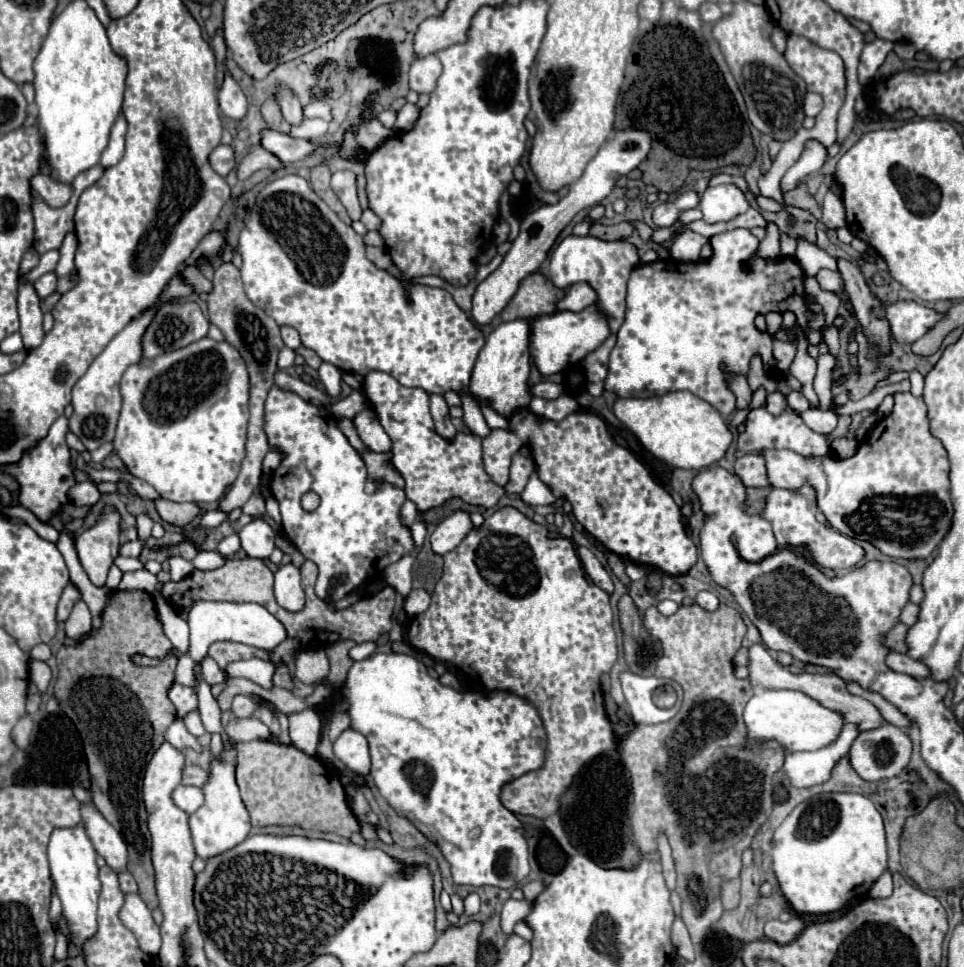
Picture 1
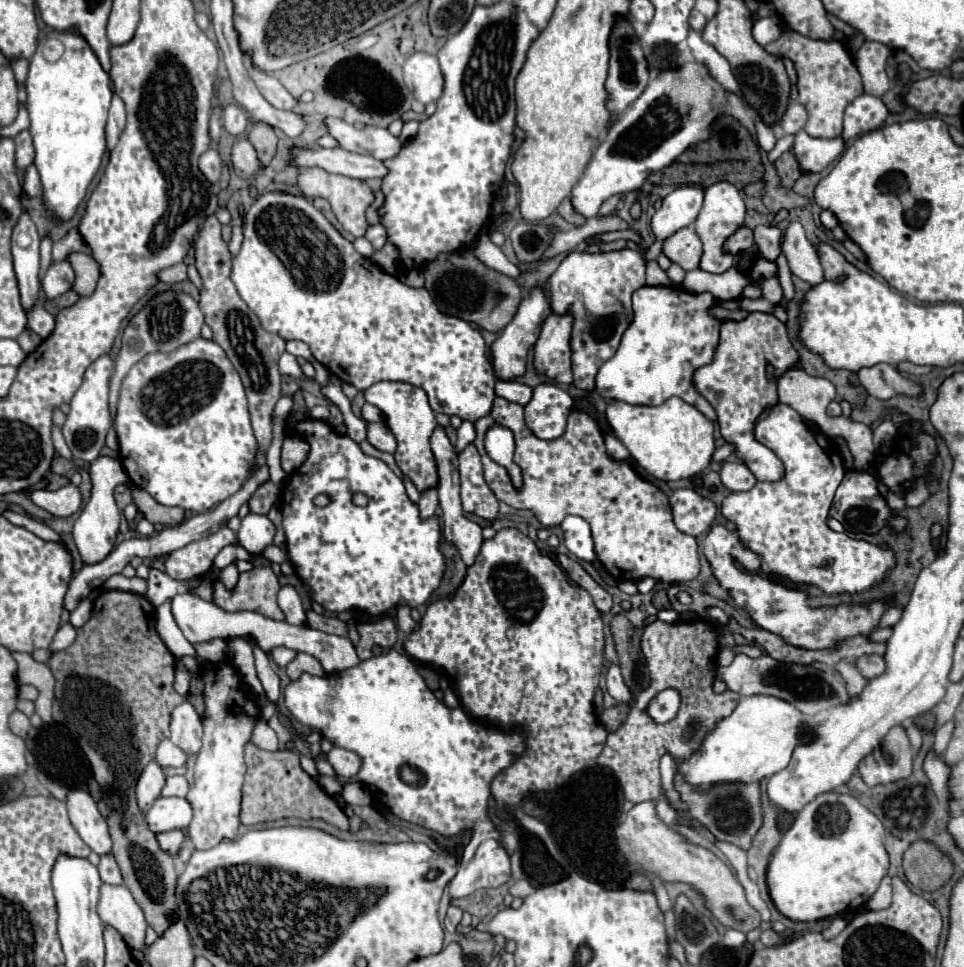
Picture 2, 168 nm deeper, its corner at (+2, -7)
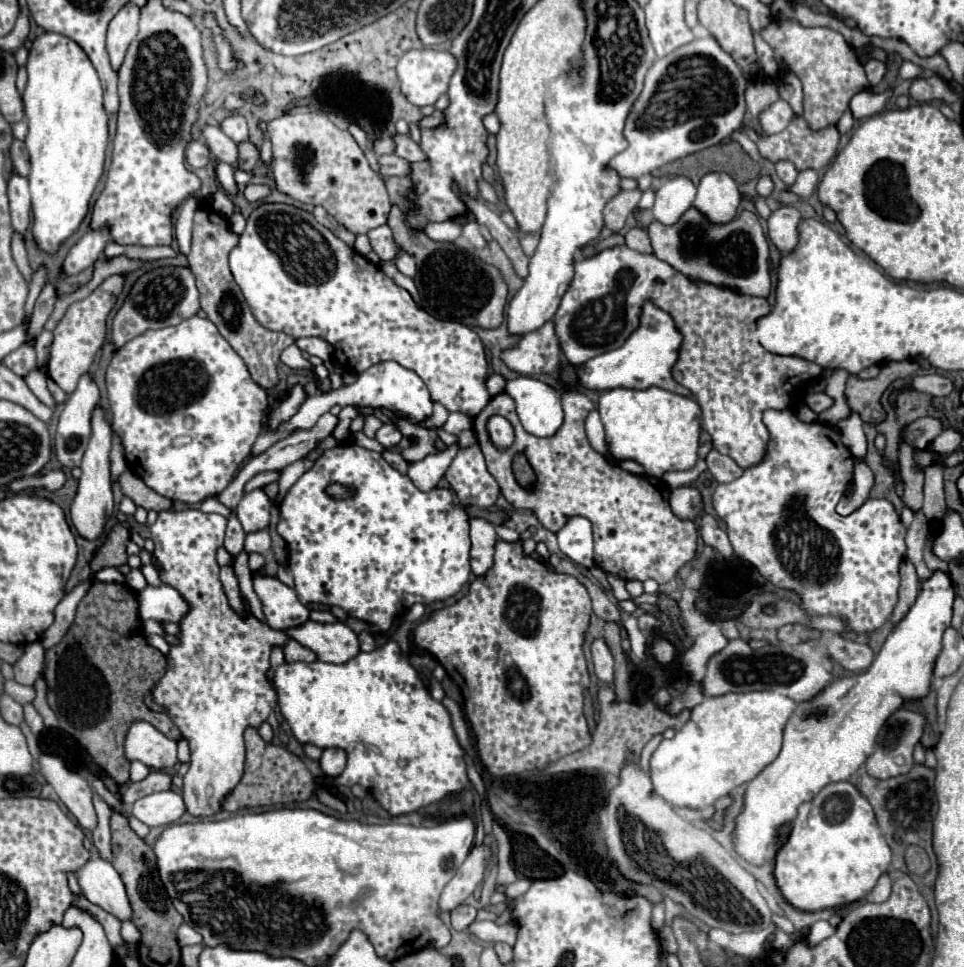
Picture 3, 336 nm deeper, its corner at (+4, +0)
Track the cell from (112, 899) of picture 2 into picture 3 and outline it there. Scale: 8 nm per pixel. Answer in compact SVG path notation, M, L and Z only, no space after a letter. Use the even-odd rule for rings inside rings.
M94 857L80 867L76 875L84 897L92 905L118 917L120 921L132 921L132 907L124 889L124 881L108 861Z

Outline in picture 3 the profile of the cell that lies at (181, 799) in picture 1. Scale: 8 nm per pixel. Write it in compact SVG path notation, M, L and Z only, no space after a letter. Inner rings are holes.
M160 791L138 799L132 807L132 815L148 827L166 827L178 821L186 813L182 795L176 791Z

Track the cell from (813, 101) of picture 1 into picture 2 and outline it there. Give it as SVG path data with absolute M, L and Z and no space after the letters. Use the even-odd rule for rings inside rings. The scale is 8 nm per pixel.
M790 102L784 116L782 116L782 120L780 120L780 126L786 134L796 134L798 130L804 128L806 118L808 118L806 108L800 102Z

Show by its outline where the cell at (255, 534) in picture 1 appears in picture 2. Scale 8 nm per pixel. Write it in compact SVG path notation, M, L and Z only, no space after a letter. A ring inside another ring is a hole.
M248 514L242 518L242 526L238 530L238 542L250 554L260 554L274 538L274 524L264 514Z

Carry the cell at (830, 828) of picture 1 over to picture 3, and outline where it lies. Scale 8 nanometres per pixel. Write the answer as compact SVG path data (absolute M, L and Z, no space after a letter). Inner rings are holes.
M848 781L826 785L812 801L800 805L798 815L792 821L788 841L776 853L774 879L782 897L800 911L820 911L840 905L850 905L864 899L876 885L878 877L890 867L890 847L880 833L870 803Z

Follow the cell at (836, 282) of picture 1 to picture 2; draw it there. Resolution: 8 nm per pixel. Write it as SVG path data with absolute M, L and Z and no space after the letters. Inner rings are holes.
M790 222L784 228L782 254L786 256L790 270L794 276L806 280L808 284L820 284L824 280L824 272L820 260L816 256L814 246L808 242L804 228L800 222Z

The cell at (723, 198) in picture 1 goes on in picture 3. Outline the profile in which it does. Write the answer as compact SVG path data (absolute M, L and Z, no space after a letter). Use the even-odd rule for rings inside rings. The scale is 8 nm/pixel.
M708 173L698 185L694 207L700 209L714 225L732 221L738 213L740 191L734 179L726 173Z

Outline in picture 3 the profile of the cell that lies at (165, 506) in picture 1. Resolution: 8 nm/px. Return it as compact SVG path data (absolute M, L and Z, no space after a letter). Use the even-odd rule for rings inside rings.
M124 471L120 475L120 487L122 487L122 493L126 497L130 497L138 507L144 507L146 511L154 509L154 511L168 511L172 509L172 501L158 495L156 491L148 489L144 485L144 481L140 481L140 477L136 477L132 471Z

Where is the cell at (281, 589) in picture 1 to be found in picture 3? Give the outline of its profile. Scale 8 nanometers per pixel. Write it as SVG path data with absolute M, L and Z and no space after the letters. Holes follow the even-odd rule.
M254 577L254 591L262 601L266 623L272 629L282 631L308 621L308 609L300 603L296 591L276 577Z

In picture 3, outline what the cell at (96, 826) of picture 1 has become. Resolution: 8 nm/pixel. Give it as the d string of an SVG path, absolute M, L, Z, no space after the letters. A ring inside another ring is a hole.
M40 755L40 773L54 787L56 795L68 807L68 811L76 817L78 825L86 831L94 831L98 817L92 803L96 793L92 783L84 775L66 769L58 755Z

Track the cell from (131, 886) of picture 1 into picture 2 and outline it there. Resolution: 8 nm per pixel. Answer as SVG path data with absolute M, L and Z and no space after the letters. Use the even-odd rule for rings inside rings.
M106 854L106 856L100 856L100 864L98 864L98 872L100 872L100 878L108 884L122 884L122 876L120 876L120 868L116 864L116 860Z

